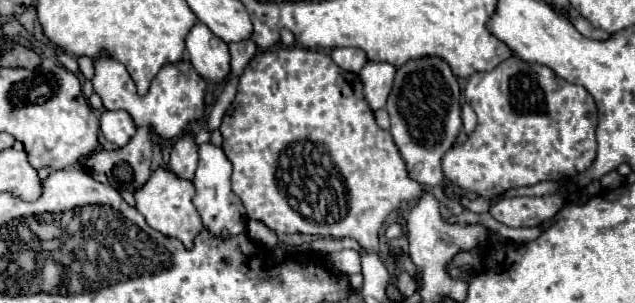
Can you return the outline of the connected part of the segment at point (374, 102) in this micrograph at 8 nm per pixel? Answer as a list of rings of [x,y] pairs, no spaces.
[[[367,62],[359,72],[359,80],[363,84],[363,96],[375,112],[383,108],[387,102],[387,96],[395,80],[395,66],[387,62]]]

